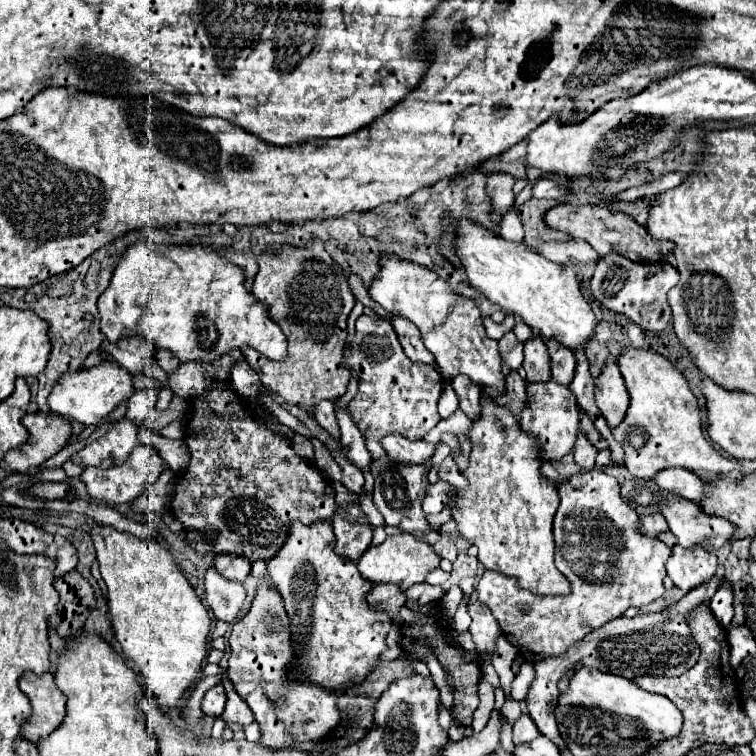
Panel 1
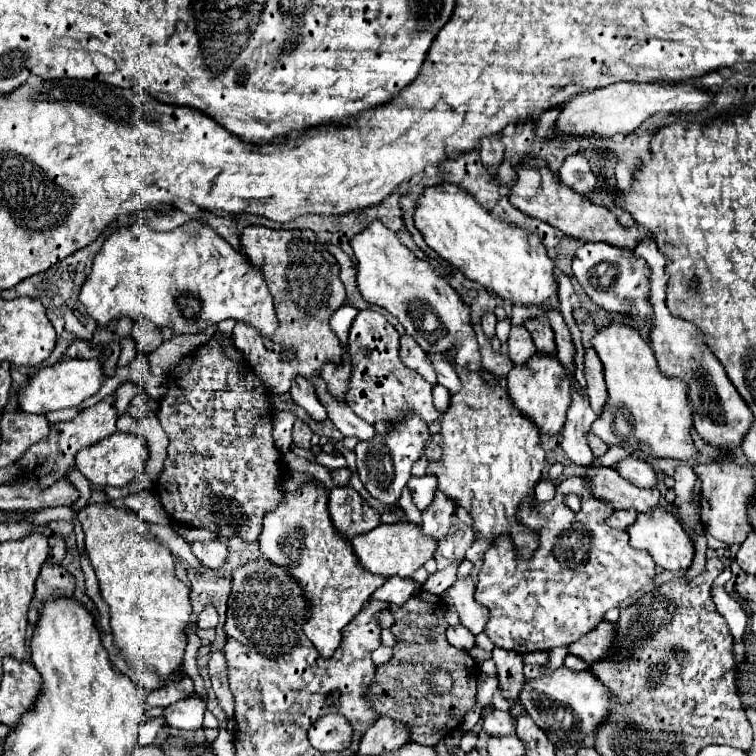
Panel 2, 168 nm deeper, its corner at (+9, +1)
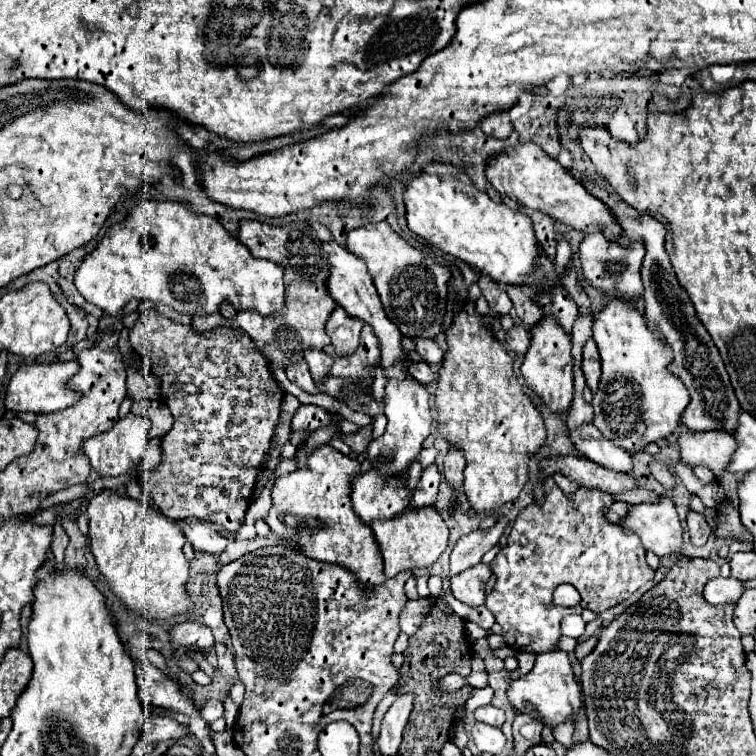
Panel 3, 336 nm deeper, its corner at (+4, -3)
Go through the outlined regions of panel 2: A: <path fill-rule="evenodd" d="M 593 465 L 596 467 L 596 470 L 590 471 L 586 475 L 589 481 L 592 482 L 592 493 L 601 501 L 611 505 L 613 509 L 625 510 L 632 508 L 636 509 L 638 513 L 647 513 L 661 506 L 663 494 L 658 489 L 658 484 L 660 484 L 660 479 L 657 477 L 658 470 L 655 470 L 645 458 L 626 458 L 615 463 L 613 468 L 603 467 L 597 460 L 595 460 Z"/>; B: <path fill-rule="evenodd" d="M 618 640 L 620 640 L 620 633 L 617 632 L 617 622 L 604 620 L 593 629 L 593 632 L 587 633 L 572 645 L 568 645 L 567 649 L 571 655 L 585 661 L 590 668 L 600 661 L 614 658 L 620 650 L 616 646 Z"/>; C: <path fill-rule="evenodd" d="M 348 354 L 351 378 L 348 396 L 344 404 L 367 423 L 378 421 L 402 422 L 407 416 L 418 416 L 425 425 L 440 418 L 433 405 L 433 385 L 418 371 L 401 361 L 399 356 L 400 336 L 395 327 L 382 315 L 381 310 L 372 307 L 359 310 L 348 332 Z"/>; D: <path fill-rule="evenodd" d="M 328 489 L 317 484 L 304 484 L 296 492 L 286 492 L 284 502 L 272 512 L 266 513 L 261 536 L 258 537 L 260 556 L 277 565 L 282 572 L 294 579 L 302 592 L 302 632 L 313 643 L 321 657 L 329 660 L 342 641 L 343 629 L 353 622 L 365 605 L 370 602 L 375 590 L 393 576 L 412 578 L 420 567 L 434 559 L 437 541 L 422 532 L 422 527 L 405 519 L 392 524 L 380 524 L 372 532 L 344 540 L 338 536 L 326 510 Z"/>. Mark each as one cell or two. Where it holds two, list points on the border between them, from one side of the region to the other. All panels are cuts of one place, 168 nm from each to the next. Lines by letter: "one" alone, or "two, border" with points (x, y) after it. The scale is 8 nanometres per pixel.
A: two, border (613, 468), (636, 486), (657, 488)
B: one
C: one
D: two, border (350, 540), (349, 546), (357, 562), (368, 571), (385, 579)

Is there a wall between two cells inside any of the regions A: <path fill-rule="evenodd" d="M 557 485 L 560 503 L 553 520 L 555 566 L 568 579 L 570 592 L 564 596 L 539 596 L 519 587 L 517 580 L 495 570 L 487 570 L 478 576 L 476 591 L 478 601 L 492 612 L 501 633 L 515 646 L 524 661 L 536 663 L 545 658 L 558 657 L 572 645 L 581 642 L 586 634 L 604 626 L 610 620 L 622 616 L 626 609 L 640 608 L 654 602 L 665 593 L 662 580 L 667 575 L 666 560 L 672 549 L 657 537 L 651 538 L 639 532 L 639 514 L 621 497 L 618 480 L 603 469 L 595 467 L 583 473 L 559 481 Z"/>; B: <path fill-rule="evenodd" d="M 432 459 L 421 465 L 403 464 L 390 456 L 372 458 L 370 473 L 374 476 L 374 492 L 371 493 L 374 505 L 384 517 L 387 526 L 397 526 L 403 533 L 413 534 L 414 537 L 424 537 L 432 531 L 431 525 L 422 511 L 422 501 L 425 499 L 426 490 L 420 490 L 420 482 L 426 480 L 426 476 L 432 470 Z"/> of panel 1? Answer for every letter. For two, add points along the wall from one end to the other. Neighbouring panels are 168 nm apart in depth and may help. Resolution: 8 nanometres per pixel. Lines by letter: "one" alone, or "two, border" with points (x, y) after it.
A: one
B: one

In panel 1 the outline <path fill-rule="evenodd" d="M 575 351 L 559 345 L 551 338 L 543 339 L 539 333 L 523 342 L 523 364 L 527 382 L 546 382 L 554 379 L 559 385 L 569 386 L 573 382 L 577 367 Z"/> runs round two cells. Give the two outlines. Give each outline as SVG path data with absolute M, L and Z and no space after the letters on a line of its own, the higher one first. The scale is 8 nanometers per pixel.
M539 333L523 342L523 364L527 382L546 382L551 379L550 356L545 339Z
M551 338L545 339L545 343L550 356L551 379L559 382L559 385L569 386L577 367L577 358L574 357L576 352Z

